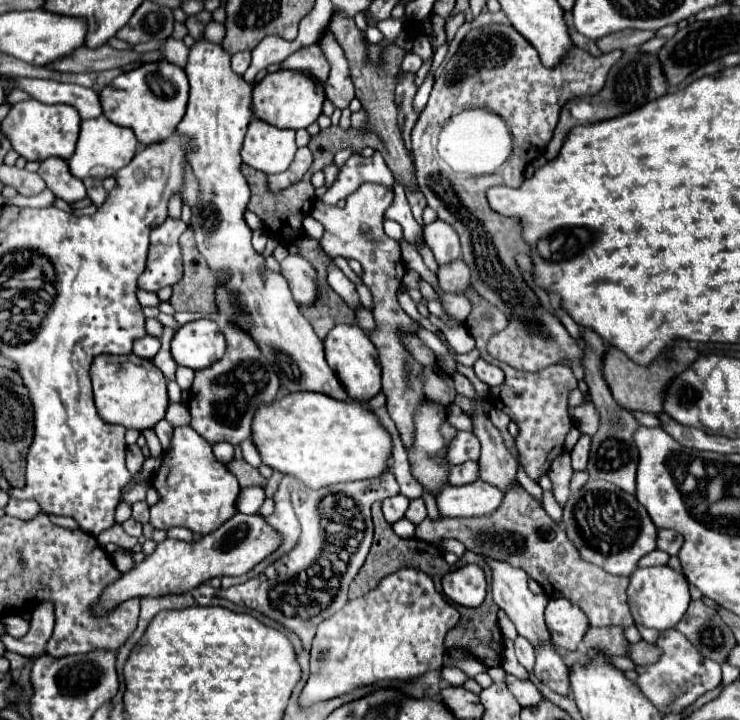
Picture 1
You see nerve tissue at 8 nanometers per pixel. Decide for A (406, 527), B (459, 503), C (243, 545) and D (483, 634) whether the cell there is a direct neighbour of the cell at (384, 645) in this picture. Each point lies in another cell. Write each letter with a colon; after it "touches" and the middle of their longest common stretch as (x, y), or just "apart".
A: apart
B: apart
C: apart
D: touches (451, 628)

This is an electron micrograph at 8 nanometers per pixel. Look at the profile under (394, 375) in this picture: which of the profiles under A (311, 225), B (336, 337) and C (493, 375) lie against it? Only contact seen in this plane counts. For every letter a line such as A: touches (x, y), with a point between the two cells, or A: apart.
A: touches (320, 224)
B: touches (378, 360)
C: apart

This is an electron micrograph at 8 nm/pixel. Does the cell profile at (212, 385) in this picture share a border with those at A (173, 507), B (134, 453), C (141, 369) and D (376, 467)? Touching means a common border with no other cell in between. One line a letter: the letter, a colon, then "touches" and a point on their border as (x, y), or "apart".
A: touches (200, 434)
B: apart
C: apart
D: touches (257, 412)

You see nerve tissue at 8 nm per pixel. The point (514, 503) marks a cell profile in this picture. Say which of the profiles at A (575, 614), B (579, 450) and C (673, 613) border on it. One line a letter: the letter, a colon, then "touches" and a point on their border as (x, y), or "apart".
A: touches (576, 606)
B: apart
C: touches (627, 602)

